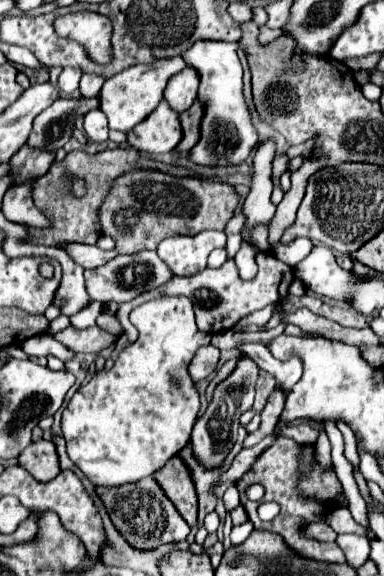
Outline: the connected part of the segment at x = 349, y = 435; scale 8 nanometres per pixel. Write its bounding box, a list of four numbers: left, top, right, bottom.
[337,420,359,468]

